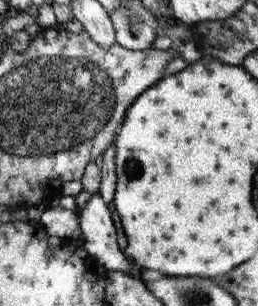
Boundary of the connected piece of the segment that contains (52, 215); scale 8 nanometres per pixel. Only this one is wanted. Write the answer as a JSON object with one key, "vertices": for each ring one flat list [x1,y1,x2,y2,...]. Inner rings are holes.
{"vertices":[[50,207,41,215,39,225,49,235,66,240,79,239,80,224,78,213,65,208]]}

